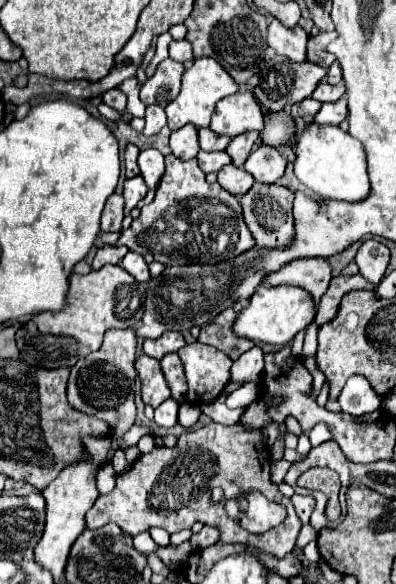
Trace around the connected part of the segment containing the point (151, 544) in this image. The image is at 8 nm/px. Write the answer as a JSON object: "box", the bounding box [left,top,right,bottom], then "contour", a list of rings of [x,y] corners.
{"box":[133,533,157,553],"contour":[[[141,533],[141,535],[135,535],[133,537],[135,541],[133,541],[133,545],[135,545],[135,549],[141,553],[151,553],[157,551],[157,545],[155,545],[155,541],[149,537],[149,533]]]}

